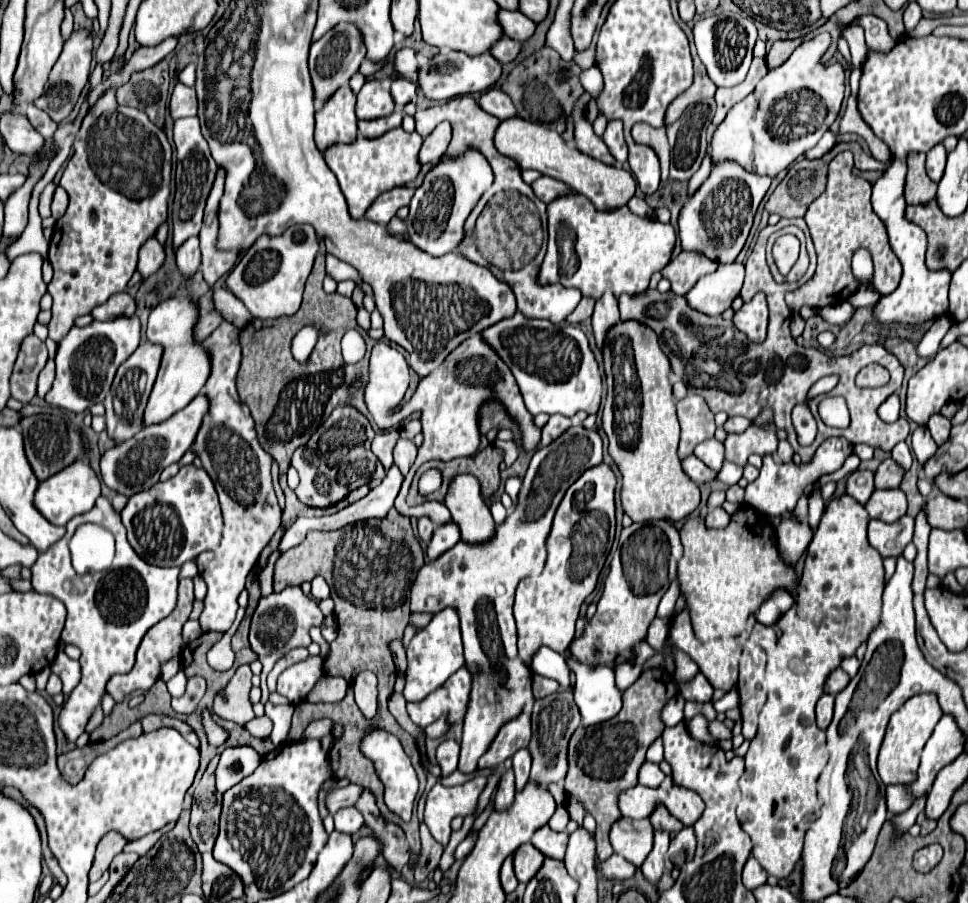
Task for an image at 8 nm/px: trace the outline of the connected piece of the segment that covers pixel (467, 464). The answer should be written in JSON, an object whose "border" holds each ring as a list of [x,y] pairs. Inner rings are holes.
{"border":[[[488,445],[486,449],[478,451],[472,457],[460,457],[460,459],[452,459],[452,461],[446,461],[446,463],[444,461],[424,463],[414,475],[414,481],[412,481],[412,487],[410,487],[410,493],[408,493],[408,503],[418,505],[426,499],[442,501],[444,495],[446,495],[446,489],[448,489],[448,485],[450,485],[450,481],[456,473],[476,475],[480,479],[480,485],[482,485],[482,495],[490,497],[500,485],[500,473],[498,473],[500,461],[502,461],[502,451],[496,445]],[[428,469],[438,469],[442,473],[442,485],[440,485],[438,491],[434,491],[430,495],[420,495],[418,493],[418,479]]]}

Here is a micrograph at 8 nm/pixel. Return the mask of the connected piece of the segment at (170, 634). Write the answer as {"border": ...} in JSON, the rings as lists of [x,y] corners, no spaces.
{"border":[[[180,579],[180,597],[178,597],[178,603],[176,603],[176,609],[172,611],[172,615],[164,617],[160,623],[156,623],[156,627],[152,627],[140,647],[138,647],[138,653],[136,653],[136,665],[132,667],[130,673],[124,673],[124,675],[112,675],[106,683],[106,691],[114,697],[116,703],[120,703],[126,695],[130,695],[132,691],[146,691],[150,689],[156,679],[160,677],[160,665],[168,659],[172,659],[174,655],[178,655],[184,647],[184,641],[182,641],[182,625],[188,621],[188,615],[192,611],[192,603],[194,603],[194,591],[192,591],[192,579]]]}

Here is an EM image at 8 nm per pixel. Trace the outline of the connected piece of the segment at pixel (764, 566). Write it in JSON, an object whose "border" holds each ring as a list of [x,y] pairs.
{"border":[[[746,503],[730,515],[730,523],[724,529],[708,529],[702,517],[690,517],[682,525],[684,553],[678,559],[678,585],[686,597],[694,635],[700,641],[740,635],[748,617],[778,589],[788,591],[798,601],[796,569],[782,559],[774,533],[770,519],[746,507]]]}

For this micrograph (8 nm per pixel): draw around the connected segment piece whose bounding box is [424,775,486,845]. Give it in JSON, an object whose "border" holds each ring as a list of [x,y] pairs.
{"border":[[[478,775],[464,785],[458,787],[442,787],[436,783],[428,797],[426,797],[426,807],[424,807],[424,823],[428,825],[432,837],[440,843],[446,845],[450,839],[450,823],[456,815],[470,815],[476,809],[476,801],[486,785],[486,777]]]}

